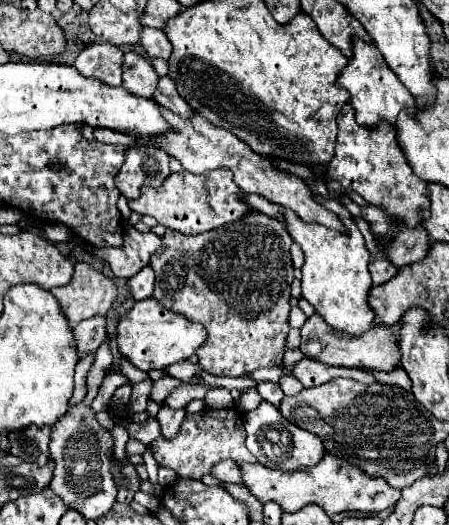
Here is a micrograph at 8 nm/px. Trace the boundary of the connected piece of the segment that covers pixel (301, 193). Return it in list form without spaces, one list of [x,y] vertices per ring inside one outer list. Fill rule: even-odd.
[[[158,106],[158,108],[170,124],[170,132],[166,132],[166,136],[154,136],[154,138],[162,146],[164,152],[168,152],[172,158],[176,158],[184,166],[184,170],[194,172],[194,174],[204,174],[208,170],[216,170],[216,168],[226,166],[232,170],[236,184],[240,186],[242,192],[260,194],[270,202],[276,202],[276,204],[282,204],[282,206],[294,210],[306,222],[324,224],[332,230],[344,232],[344,226],[338,220],[338,216],[328,212],[326,208],[322,208],[318,202],[312,200],[310,188],[306,186],[304,180],[300,180],[288,172],[278,170],[276,166],[270,164],[270,160],[266,160],[264,156],[258,156],[246,142],[238,140],[238,136],[210,124],[204,116],[200,116],[200,112],[194,112],[190,118],[180,118],[178,114],[174,114],[172,110],[168,110],[164,106]]]

